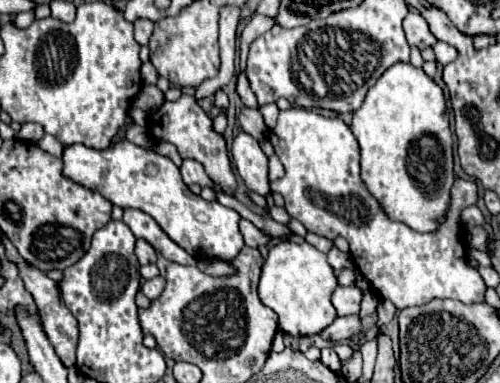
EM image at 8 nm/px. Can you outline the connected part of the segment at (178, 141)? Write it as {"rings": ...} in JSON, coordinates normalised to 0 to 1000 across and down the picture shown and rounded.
{"rings":[[[364,251],[352,266],[328,266],[308,298],[296,303],[296,329],[300,329],[300,350],[312,366],[328,366],[328,371],[348,376],[364,413],[396,418],[408,433],[412,454],[432,480],[440,480],[452,507],[464,507],[472,496],[472,465],[468,465],[468,449],[460,439],[452,371],[440,350],[432,350],[424,339],[420,303],[396,277],[396,266],[384,251]]]}

